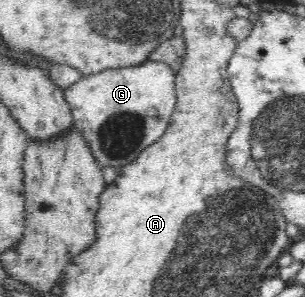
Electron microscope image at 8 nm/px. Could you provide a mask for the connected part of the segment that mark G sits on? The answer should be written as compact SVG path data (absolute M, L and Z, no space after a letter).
M147 59L135 66L105 69L97 74L82 76L75 84L64 90L64 97L74 116L74 126L91 147L93 157L101 168L113 166L118 171L127 163L133 162L140 152L162 137L170 123L172 112L175 110L175 83L176 74L171 69L171 65L167 65L165 61Z

